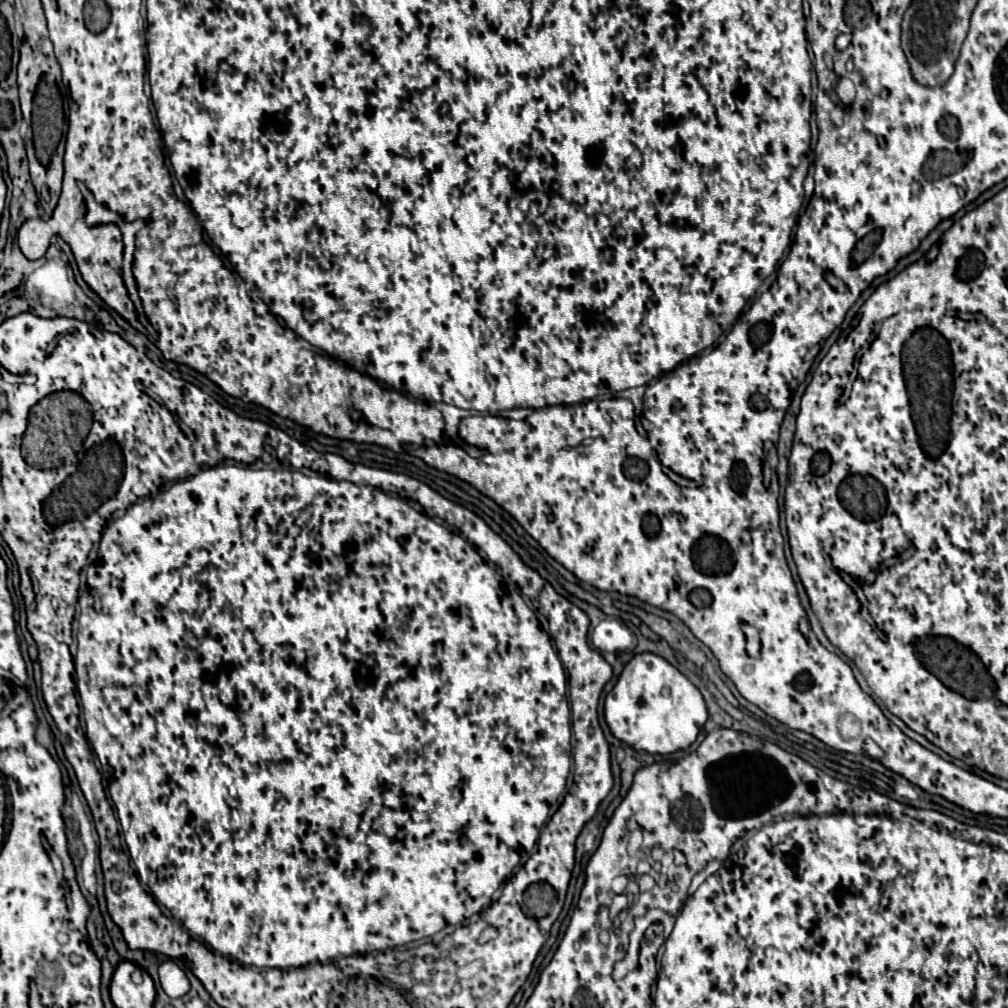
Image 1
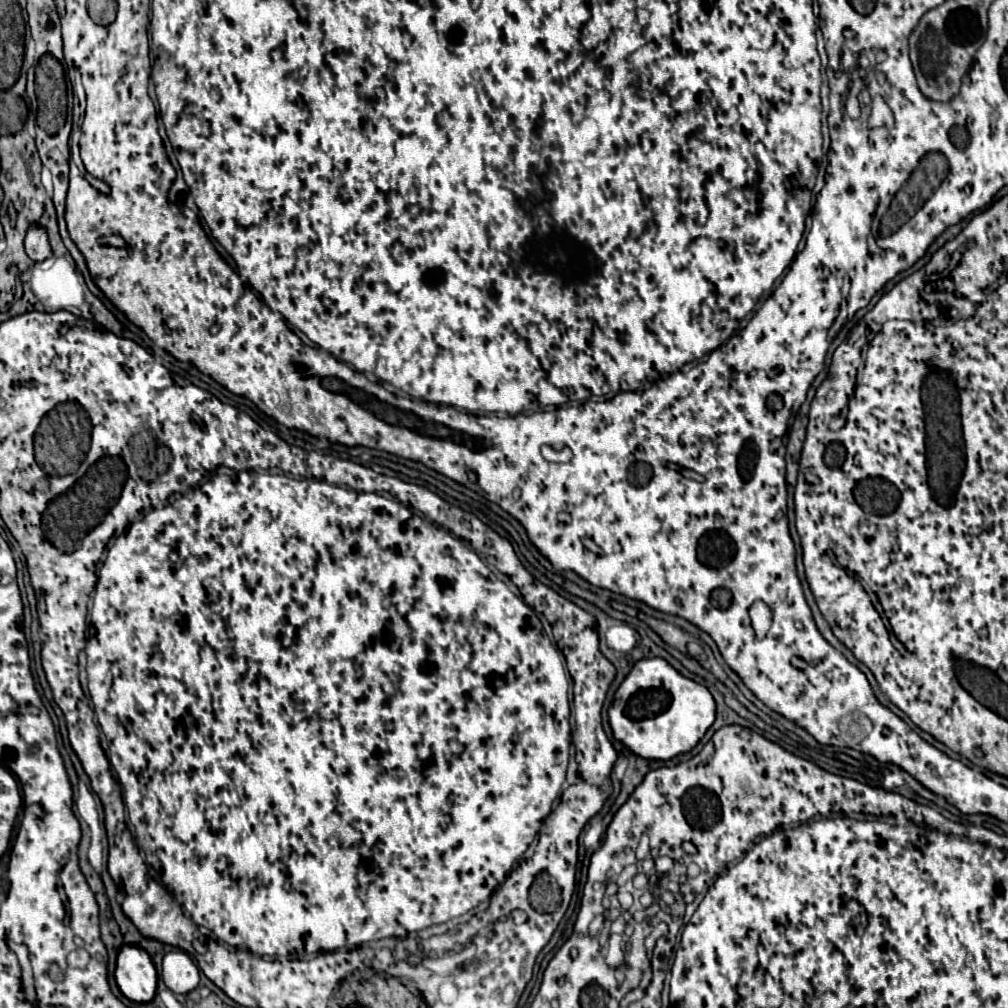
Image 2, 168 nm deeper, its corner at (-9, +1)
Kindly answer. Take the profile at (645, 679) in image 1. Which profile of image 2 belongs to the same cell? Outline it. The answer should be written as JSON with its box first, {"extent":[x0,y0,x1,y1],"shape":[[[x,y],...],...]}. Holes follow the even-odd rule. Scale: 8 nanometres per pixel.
{"extent":[608,658,716,760],"shape":[[[644,658],[636,662],[616,690],[608,710],[614,738],[646,760],[670,760],[690,752],[712,726],[714,716],[716,704],[708,688],[684,678],[662,658]]]}

